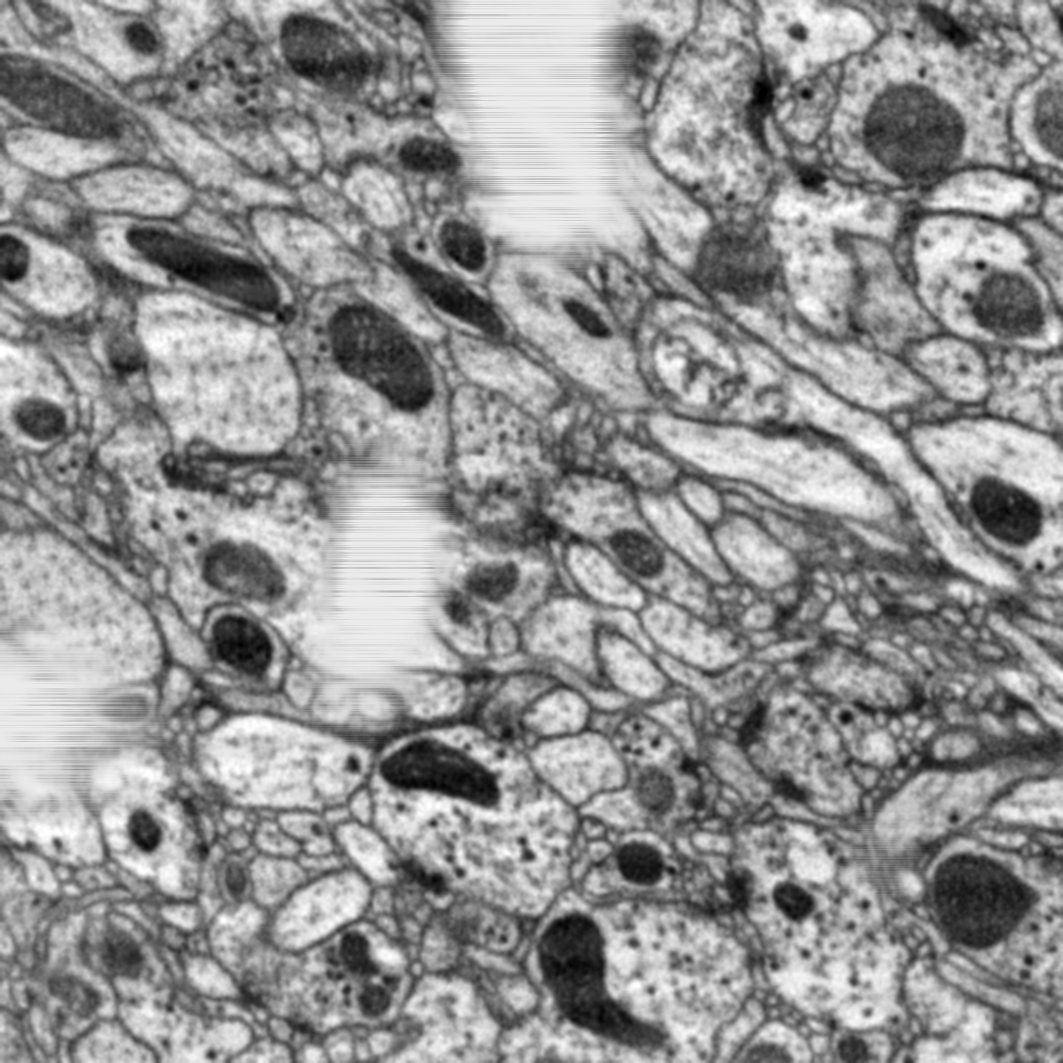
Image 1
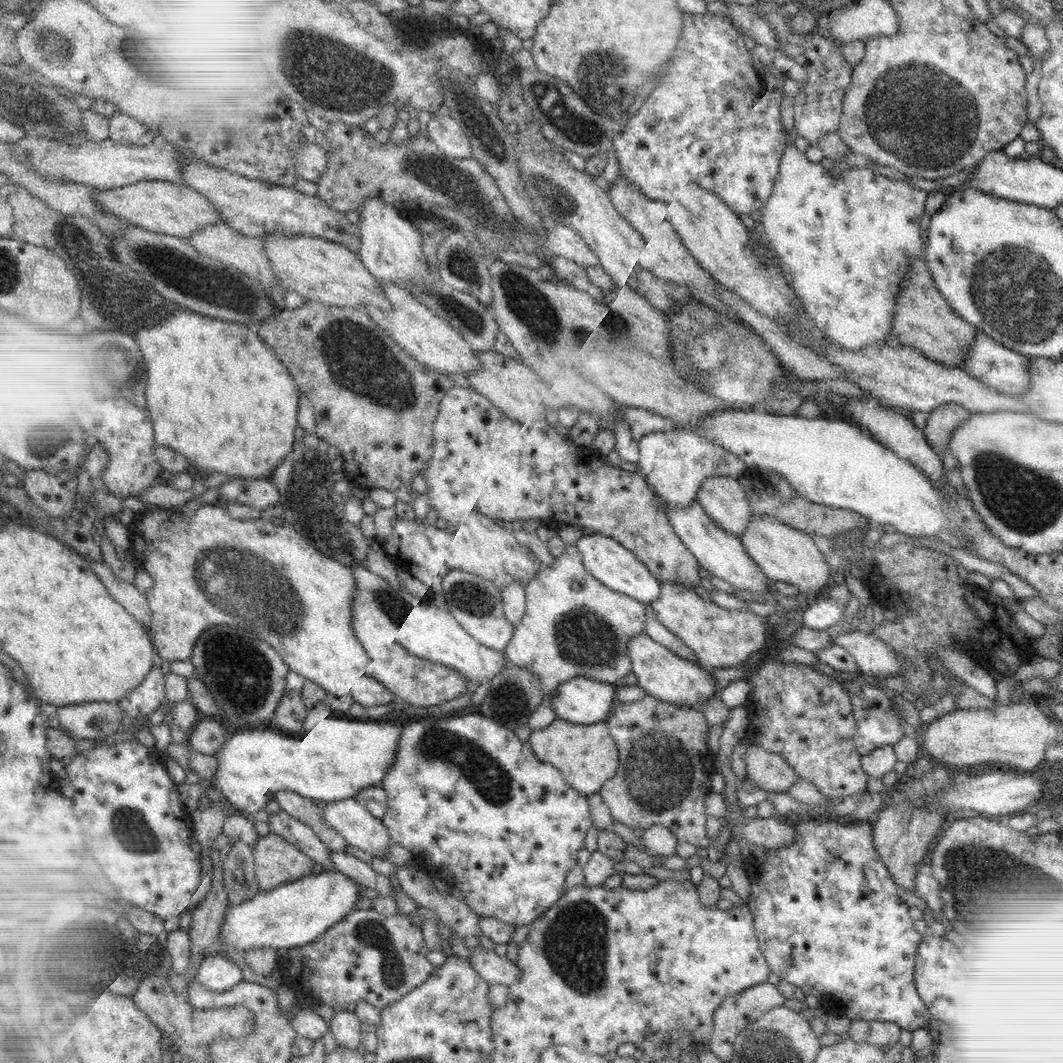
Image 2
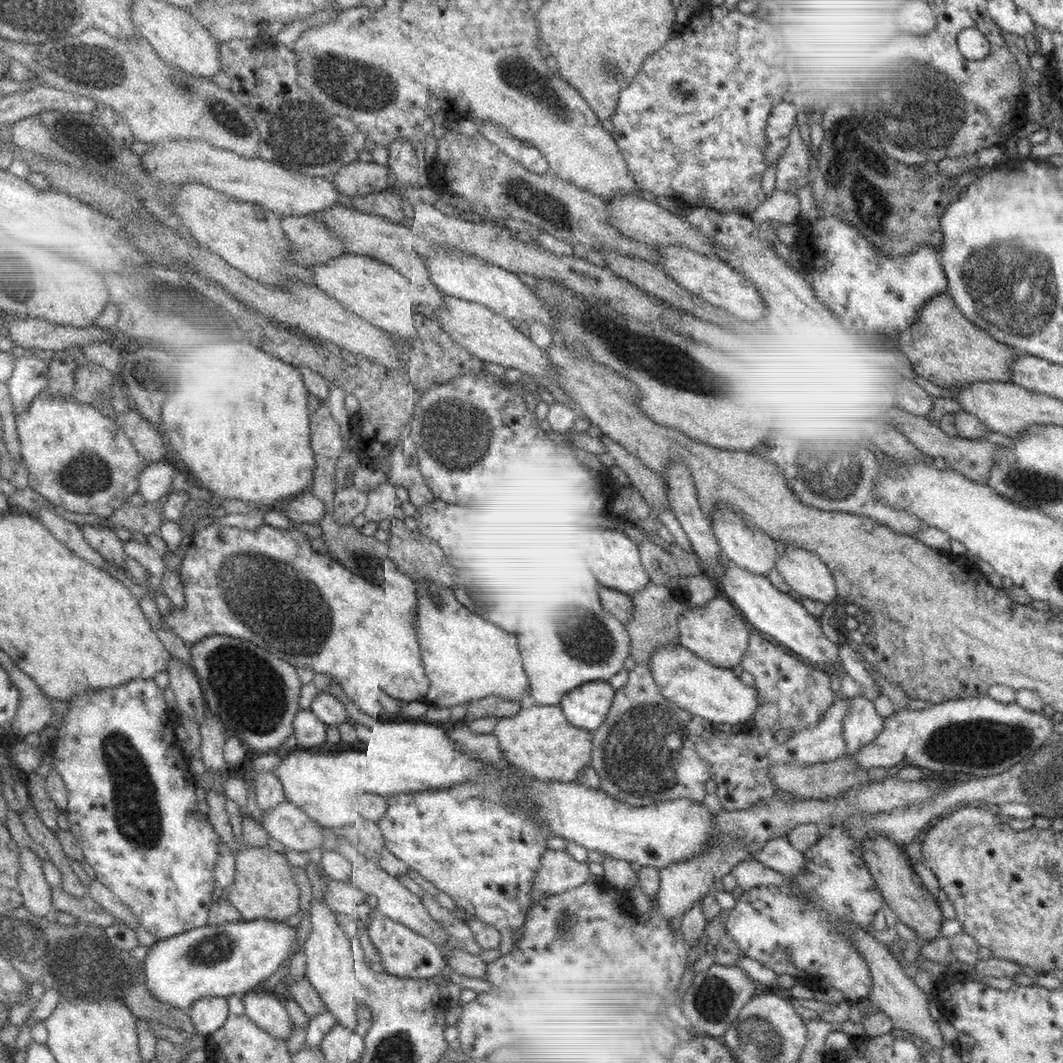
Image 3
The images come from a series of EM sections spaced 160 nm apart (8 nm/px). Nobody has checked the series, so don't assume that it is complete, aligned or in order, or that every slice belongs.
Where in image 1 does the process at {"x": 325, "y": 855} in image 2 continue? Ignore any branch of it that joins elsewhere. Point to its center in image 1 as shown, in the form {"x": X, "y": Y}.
{"x": 272, "y": 840}

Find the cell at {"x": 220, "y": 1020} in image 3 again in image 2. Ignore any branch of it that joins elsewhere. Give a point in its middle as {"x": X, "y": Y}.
{"x": 219, "y": 973}

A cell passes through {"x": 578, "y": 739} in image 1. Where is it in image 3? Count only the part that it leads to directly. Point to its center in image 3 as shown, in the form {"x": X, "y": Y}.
{"x": 539, "y": 741}

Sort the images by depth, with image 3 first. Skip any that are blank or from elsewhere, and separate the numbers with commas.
3, 2, 1

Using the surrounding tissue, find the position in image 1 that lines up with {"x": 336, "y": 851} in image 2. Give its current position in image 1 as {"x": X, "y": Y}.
{"x": 327, "y": 863}

